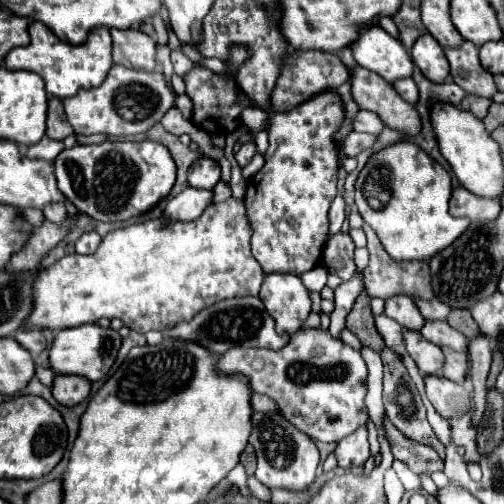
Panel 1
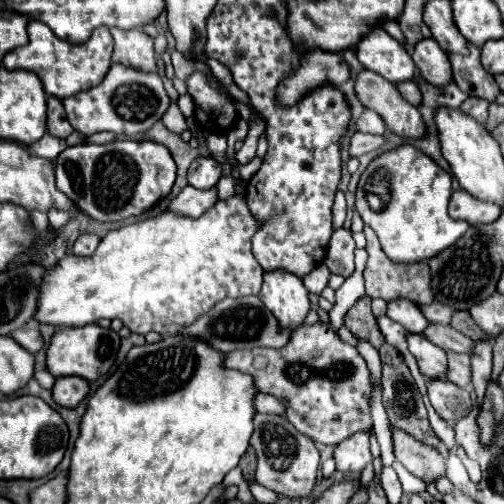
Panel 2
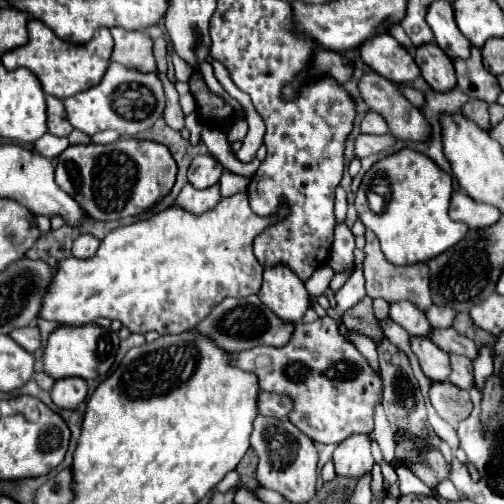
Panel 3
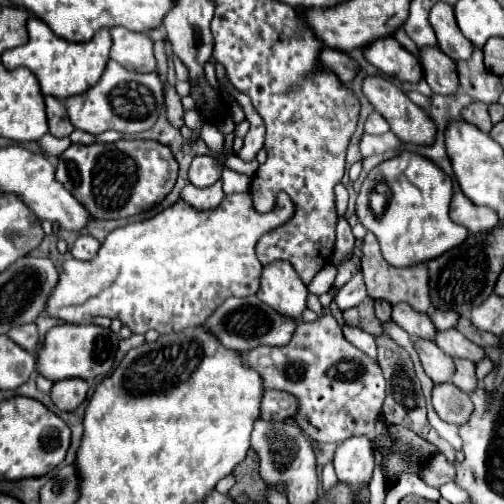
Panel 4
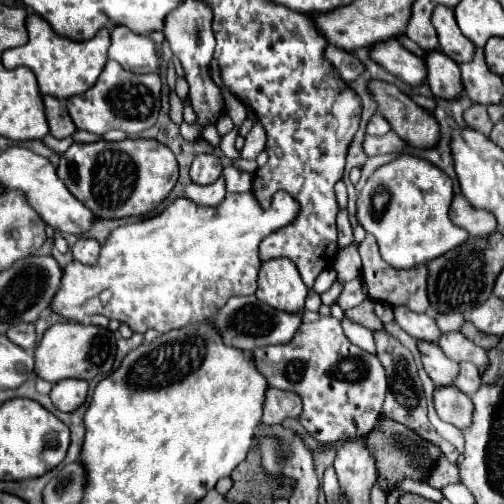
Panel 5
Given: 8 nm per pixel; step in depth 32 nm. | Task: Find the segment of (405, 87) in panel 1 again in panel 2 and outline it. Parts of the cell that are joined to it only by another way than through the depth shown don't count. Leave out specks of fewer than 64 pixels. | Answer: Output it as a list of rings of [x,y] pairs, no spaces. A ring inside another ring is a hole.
[[[406,80],[406,82],[398,82],[396,84],[396,88],[398,88],[398,92],[410,102],[410,104],[414,104],[414,106],[418,106],[420,104],[420,90],[418,90],[418,86],[412,82],[412,80]]]

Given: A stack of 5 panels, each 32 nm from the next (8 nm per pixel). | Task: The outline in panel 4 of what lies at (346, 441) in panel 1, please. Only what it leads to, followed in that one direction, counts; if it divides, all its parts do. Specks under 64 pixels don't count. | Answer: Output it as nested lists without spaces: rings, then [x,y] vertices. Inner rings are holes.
[[[352,436],[338,444],[334,452],[334,468],[338,480],[350,482],[354,492],[358,492],[362,484],[368,484],[372,480],[372,442],[366,436]]]

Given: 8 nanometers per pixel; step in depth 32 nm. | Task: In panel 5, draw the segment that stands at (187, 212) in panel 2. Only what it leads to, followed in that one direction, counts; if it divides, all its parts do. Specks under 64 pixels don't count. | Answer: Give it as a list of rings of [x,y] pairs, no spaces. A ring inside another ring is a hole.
[[[218,178],[214,184],[208,184],[208,186],[188,184],[184,190],[184,196],[200,206],[218,206],[226,196],[224,178]]]

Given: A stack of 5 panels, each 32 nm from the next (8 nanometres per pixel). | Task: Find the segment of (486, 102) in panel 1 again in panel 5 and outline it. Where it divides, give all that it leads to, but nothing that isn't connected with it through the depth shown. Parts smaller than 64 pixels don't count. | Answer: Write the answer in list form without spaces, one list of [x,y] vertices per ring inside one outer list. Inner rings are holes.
[[[472,104],[466,112],[464,112],[464,120],[468,126],[472,126],[474,130],[482,132],[482,134],[490,134],[492,130],[492,122],[488,118],[488,112],[486,112],[486,106],[484,104]]]

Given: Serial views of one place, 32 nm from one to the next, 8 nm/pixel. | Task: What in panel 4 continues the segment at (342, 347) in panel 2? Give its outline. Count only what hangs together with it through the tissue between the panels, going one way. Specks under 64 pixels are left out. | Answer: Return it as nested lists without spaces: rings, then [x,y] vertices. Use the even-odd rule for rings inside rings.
[[[326,314],[310,324],[300,322],[296,326],[292,340],[286,346],[252,348],[252,352],[244,352],[240,354],[240,358],[244,366],[260,374],[264,390],[280,390],[280,392],[288,392],[296,396],[298,412],[296,416],[292,416],[292,420],[314,442],[344,442],[350,436],[360,436],[360,434],[372,436],[374,434],[376,414],[384,402],[384,388],[386,388],[382,370],[376,360],[368,358],[364,352],[360,352],[356,346],[352,346],[344,338],[342,328],[334,316]]]

